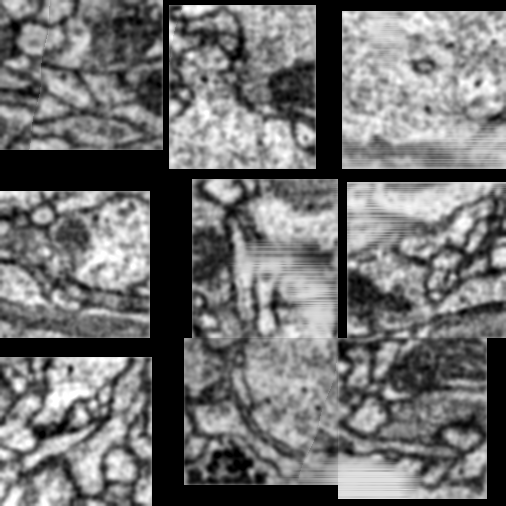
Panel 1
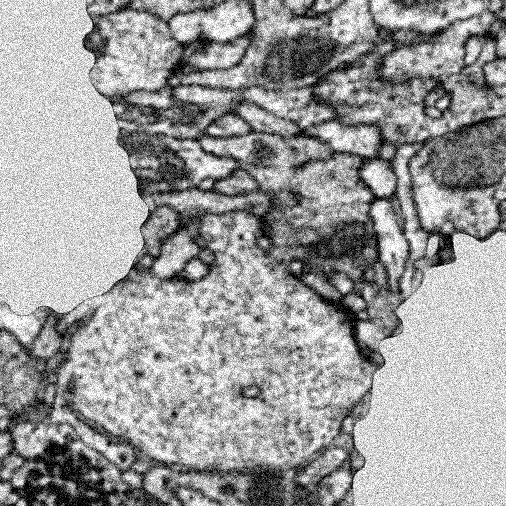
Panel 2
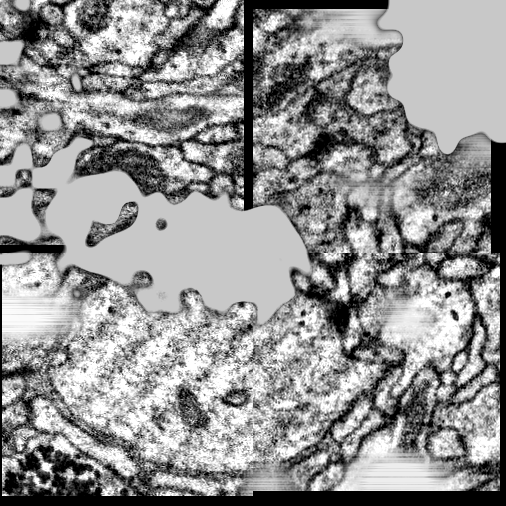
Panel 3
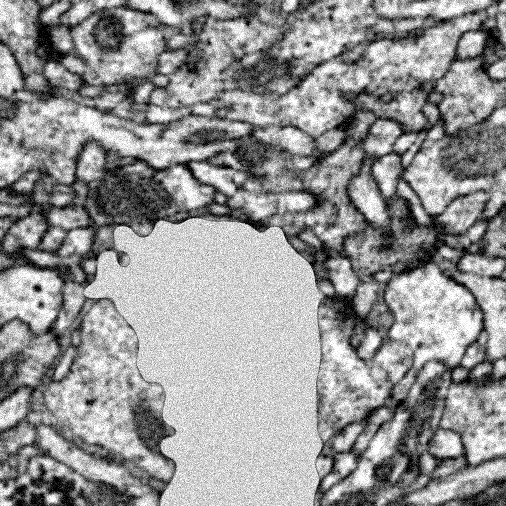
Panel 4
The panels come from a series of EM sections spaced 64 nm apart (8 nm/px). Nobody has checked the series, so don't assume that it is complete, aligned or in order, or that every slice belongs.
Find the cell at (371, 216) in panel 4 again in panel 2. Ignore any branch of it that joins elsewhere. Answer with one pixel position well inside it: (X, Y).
(393, 245)

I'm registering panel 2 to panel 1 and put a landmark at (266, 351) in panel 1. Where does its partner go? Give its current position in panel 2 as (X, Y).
(95, 340)

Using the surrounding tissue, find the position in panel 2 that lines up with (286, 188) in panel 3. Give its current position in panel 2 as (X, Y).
(309, 162)

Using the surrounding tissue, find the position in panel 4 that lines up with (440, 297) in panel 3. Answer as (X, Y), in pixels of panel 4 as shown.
(445, 299)

